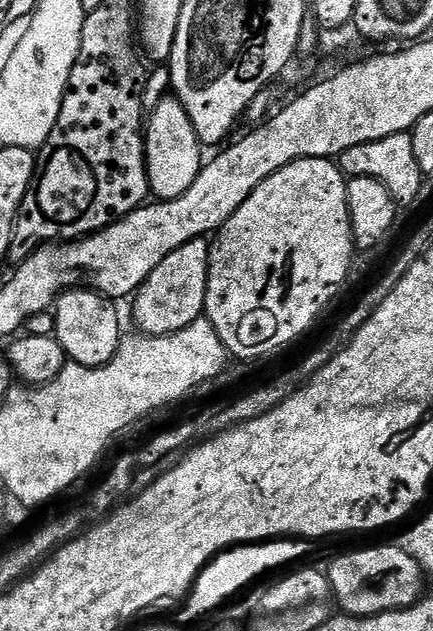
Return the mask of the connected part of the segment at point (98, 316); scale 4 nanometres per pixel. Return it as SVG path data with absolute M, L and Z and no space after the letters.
M89 286L73 287L61 293L55 303L55 335L72 363L85 368L102 368L111 362L123 339L121 316L116 306L108 296L101 295Z

